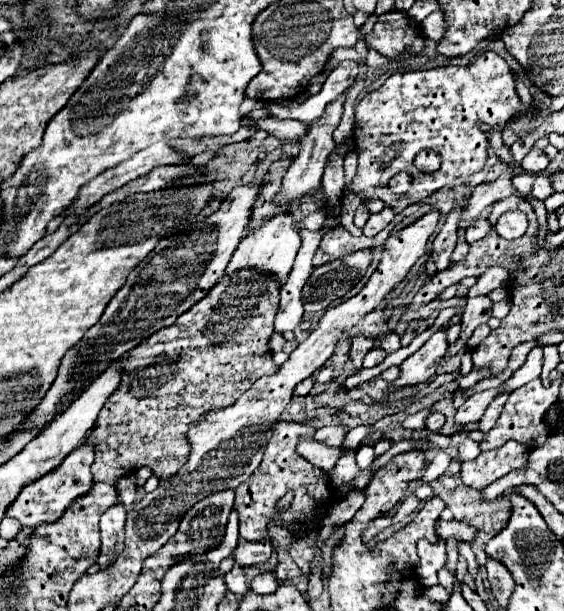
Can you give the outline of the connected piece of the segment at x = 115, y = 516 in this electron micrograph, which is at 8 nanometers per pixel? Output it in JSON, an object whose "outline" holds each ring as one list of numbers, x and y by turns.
{"outline":[[118,500,114,506,110,506,102,518,100,518,100,536,102,536,102,546,100,546,100,556,98,556,98,566,106,566,124,550,124,520,126,520,126,508]]}

